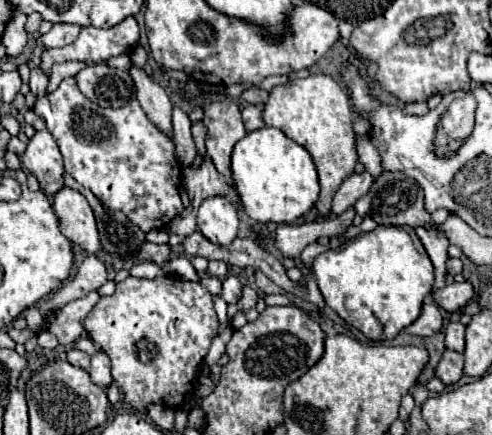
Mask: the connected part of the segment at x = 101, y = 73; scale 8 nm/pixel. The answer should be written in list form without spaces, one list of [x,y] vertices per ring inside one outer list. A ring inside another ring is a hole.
[[[90,64],[76,74],[80,92],[98,106],[120,108],[136,98],[134,82],[128,72],[118,72],[108,64]]]

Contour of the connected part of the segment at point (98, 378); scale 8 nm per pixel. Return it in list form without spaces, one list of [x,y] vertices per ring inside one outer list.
[[[100,350],[96,352],[96,356],[92,358],[92,366],[90,366],[90,378],[96,386],[100,388],[108,388],[112,384],[112,374],[110,374],[110,358]]]

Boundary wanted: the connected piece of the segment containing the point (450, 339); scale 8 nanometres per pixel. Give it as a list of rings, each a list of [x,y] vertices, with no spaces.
[[[452,322],[446,326],[444,334],[446,334],[446,348],[448,350],[464,352],[464,330],[466,330],[466,326],[462,326],[460,322]]]

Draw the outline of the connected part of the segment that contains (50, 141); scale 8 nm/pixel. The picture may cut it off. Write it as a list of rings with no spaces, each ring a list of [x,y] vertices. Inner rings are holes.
[[[40,130],[30,138],[22,156],[24,168],[28,168],[40,182],[40,188],[48,194],[56,194],[64,188],[64,164],[56,140],[48,130]]]

